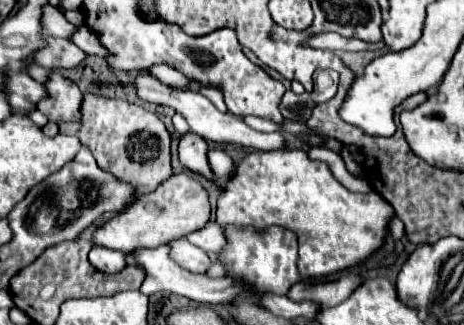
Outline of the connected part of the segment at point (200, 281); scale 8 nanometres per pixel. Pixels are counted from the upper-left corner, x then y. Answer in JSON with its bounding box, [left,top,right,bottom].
[136,244,240,306]

